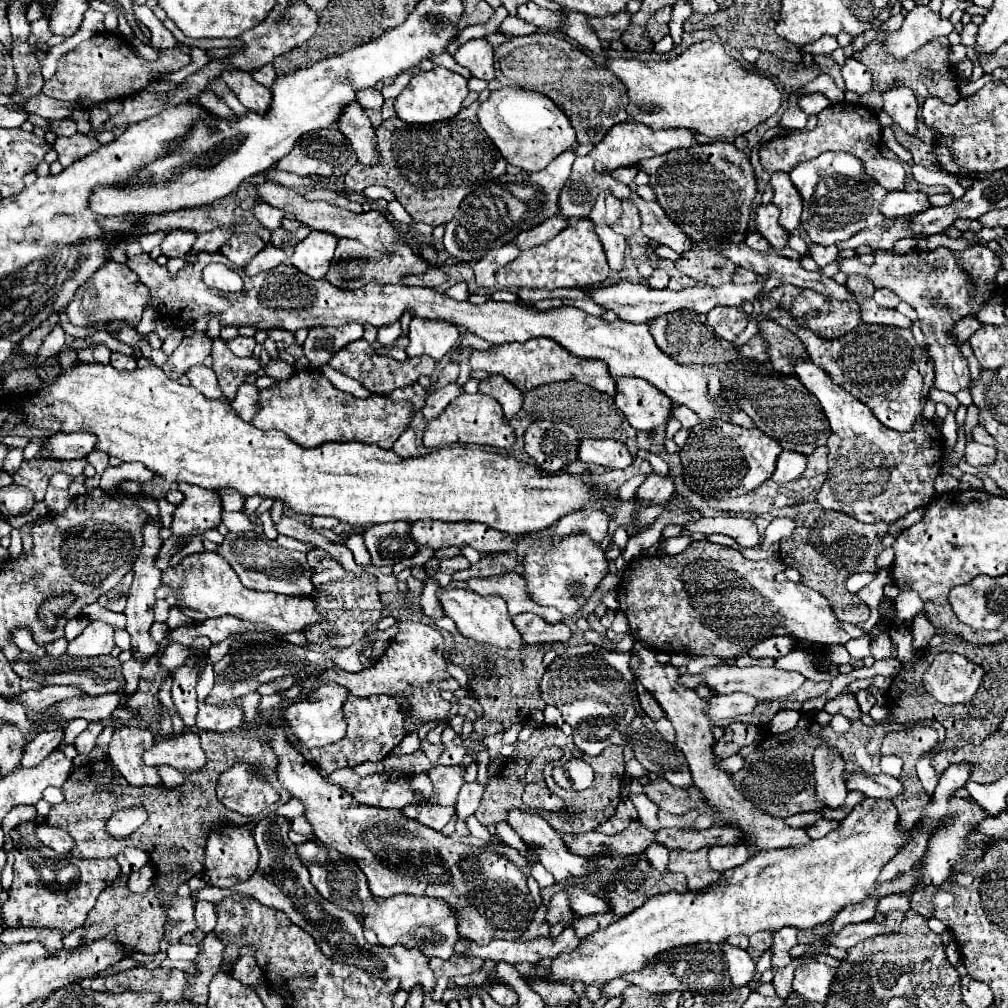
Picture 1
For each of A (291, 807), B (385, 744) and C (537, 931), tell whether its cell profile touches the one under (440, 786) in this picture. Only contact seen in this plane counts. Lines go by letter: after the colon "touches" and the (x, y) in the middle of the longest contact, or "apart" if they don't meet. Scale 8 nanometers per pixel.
A: apart
B: apart
C: apart

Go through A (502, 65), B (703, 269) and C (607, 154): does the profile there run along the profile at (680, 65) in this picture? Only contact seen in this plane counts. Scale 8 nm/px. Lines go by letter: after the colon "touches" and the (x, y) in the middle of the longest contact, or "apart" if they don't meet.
A: touches (624, 85)
B: touches (722, 139)
C: touches (661, 129)

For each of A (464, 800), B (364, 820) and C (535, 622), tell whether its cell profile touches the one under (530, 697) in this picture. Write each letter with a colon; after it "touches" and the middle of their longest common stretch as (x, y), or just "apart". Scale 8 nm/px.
A: apart
B: apart
C: touches (536, 644)

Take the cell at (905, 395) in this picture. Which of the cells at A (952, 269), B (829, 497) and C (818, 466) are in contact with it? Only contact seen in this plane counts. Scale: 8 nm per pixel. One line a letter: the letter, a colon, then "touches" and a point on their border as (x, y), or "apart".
A: touches (933, 364)
B: touches (860, 400)
C: apart

